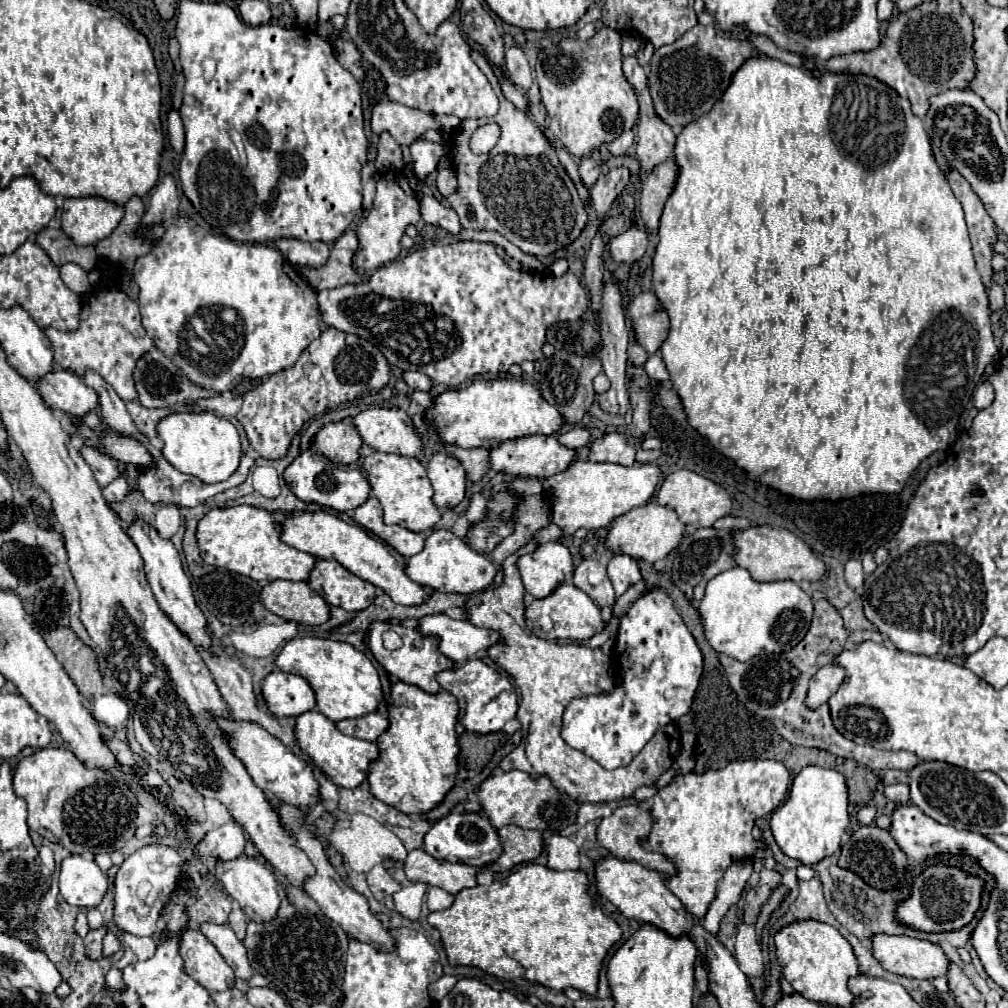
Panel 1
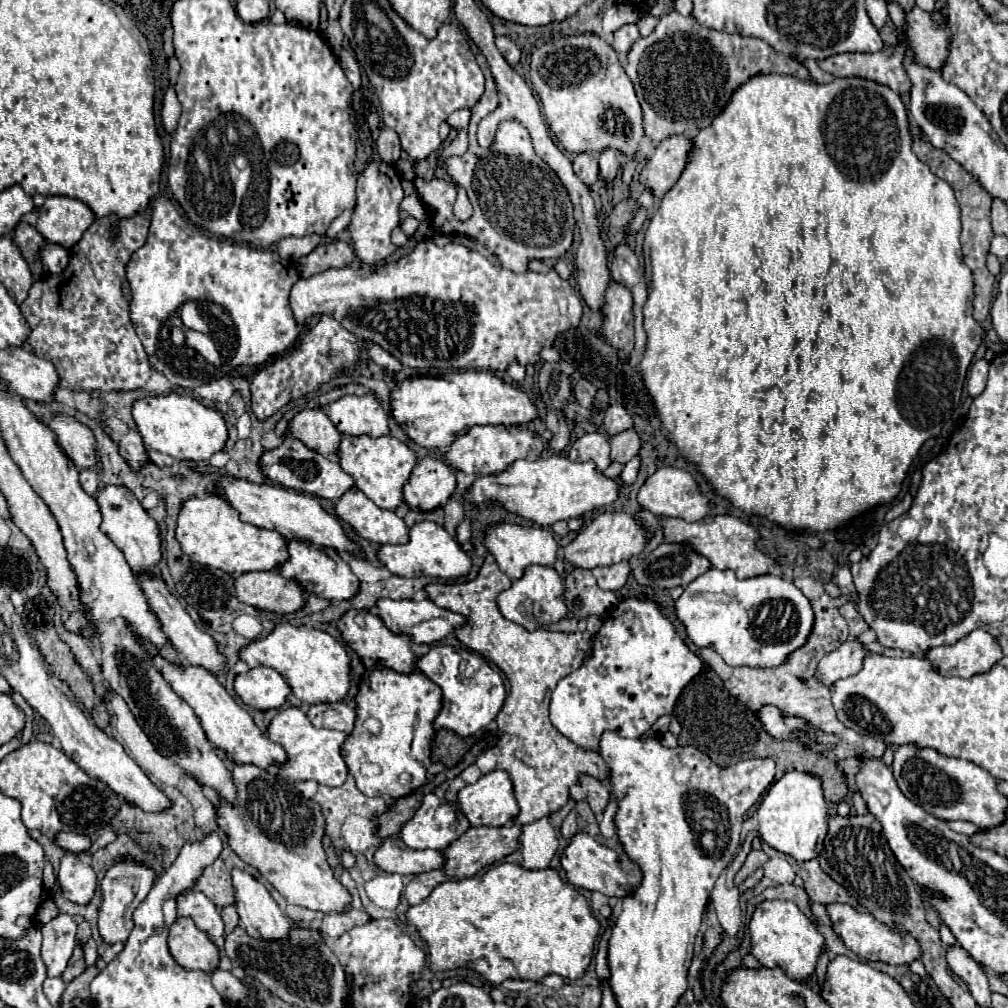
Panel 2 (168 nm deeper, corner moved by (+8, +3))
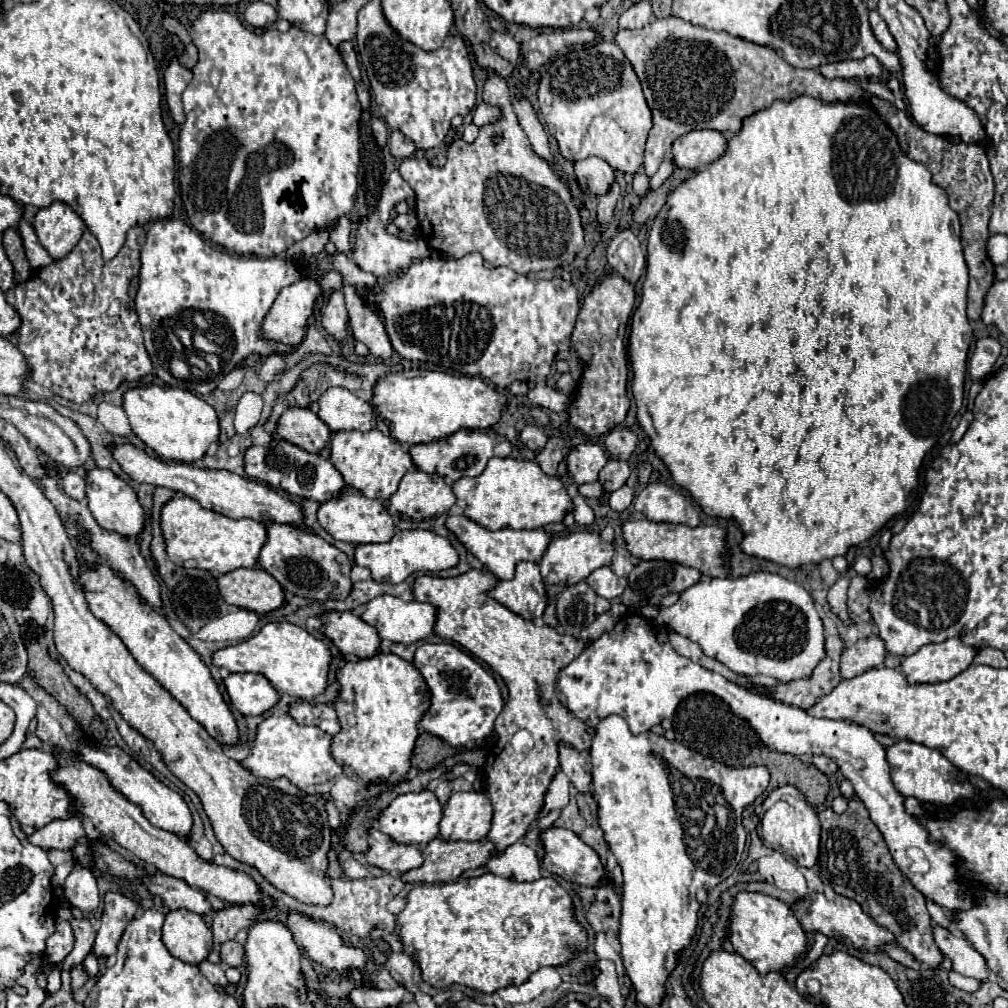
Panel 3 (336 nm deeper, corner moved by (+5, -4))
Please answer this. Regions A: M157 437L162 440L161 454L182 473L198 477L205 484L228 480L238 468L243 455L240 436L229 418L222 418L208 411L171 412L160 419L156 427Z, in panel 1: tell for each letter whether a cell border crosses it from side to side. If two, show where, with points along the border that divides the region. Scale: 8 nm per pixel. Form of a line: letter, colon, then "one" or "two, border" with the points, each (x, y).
A: one

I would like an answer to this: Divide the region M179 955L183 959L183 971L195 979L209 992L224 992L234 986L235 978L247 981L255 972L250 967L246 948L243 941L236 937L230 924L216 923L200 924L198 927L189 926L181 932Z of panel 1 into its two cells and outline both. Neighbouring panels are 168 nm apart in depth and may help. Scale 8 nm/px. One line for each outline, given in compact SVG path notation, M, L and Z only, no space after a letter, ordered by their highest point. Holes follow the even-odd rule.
M204 922L198 928L218 949L226 963L232 967L235 978L248 982L255 971L250 967L243 941L236 937L236 933L230 928L230 924L217 925L216 923Z
M189 926L181 932L179 955L183 959L183 971L209 992L224 992L234 986L232 967L216 947L199 931Z

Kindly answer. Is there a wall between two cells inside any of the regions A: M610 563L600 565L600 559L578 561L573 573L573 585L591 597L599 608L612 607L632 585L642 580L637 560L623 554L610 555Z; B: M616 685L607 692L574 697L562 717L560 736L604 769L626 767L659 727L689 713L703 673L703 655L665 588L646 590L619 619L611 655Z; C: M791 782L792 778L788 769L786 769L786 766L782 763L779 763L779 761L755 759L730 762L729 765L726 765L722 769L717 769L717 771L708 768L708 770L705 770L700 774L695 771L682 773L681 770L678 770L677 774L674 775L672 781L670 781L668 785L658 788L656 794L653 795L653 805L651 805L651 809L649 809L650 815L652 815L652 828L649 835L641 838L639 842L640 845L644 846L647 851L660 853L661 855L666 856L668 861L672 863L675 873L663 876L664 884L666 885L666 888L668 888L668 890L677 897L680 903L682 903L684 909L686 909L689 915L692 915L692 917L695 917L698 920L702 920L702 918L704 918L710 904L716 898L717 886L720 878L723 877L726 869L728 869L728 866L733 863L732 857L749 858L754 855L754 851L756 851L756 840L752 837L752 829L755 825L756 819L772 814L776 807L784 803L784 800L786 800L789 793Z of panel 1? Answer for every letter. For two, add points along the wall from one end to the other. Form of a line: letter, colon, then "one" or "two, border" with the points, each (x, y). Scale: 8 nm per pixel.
A: two, border (605, 564), (606, 574), (616, 600)
B: one
C: one

